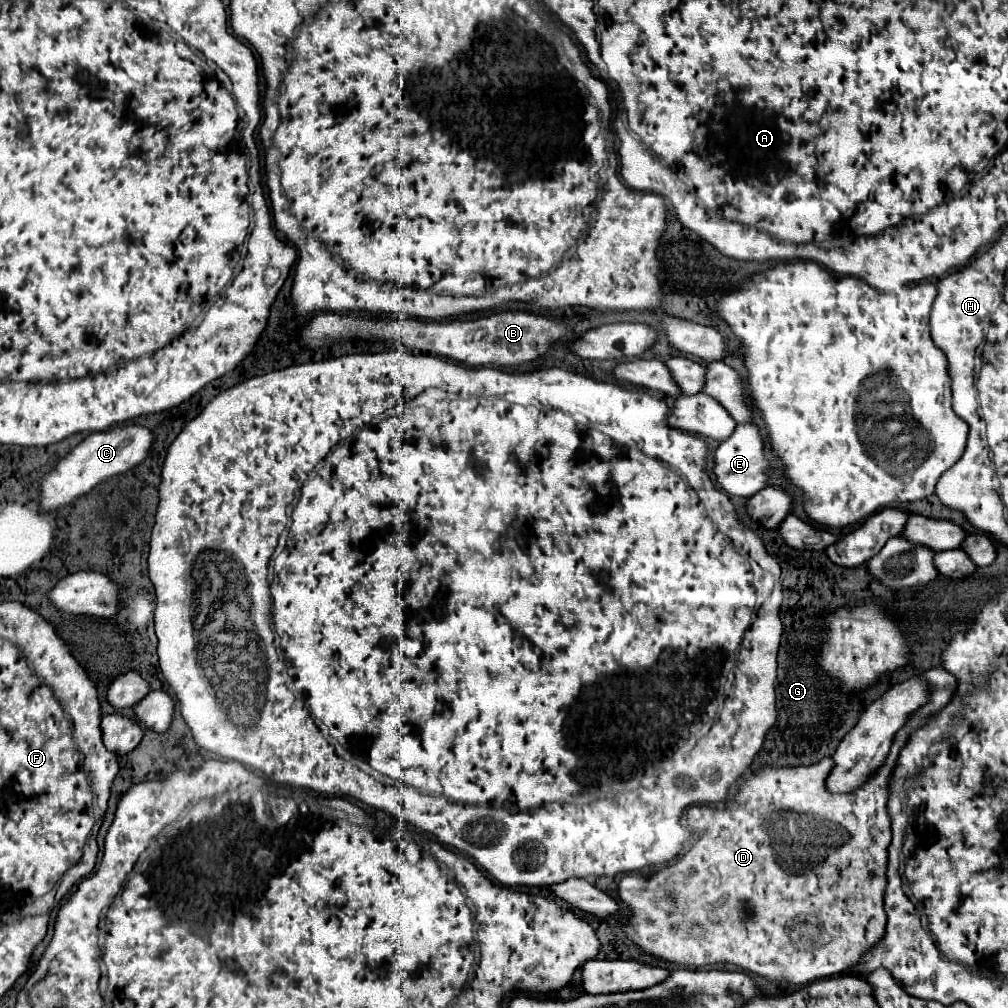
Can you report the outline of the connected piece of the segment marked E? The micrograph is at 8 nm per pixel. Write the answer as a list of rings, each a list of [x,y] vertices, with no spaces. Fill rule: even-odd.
[[[739,424],[735,428],[735,432],[717,446],[713,462],[715,462],[713,474],[715,474],[721,490],[725,490],[731,496],[749,498],[751,494],[755,494],[767,486],[769,464],[767,464],[767,458],[763,454],[761,434],[759,434],[757,426],[753,426],[753,424]]]

